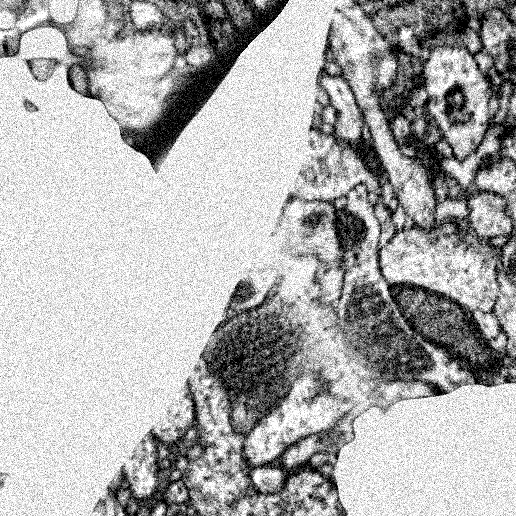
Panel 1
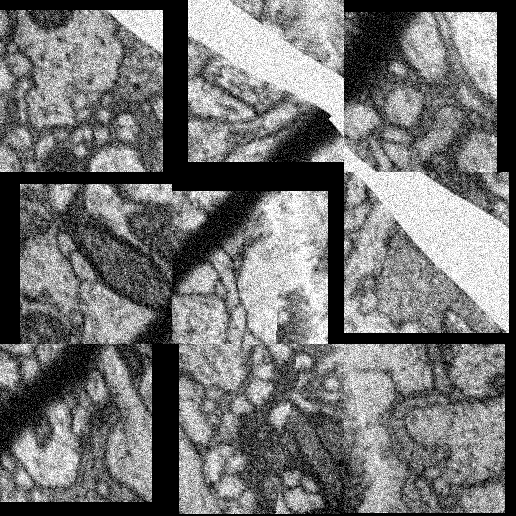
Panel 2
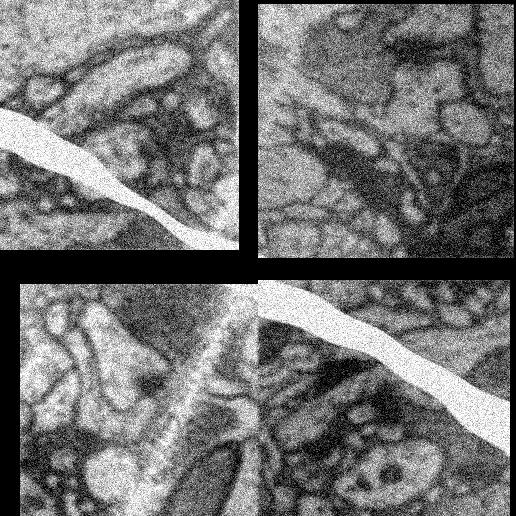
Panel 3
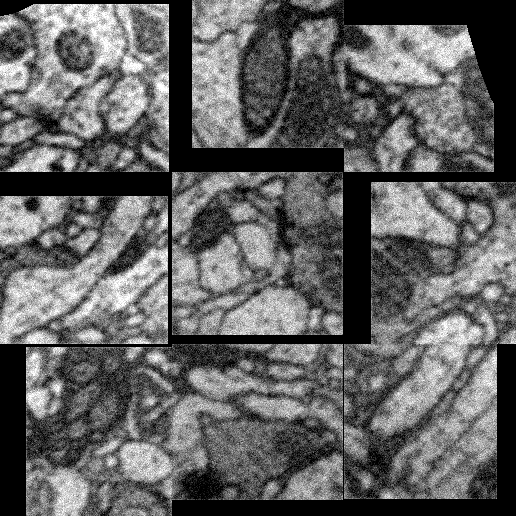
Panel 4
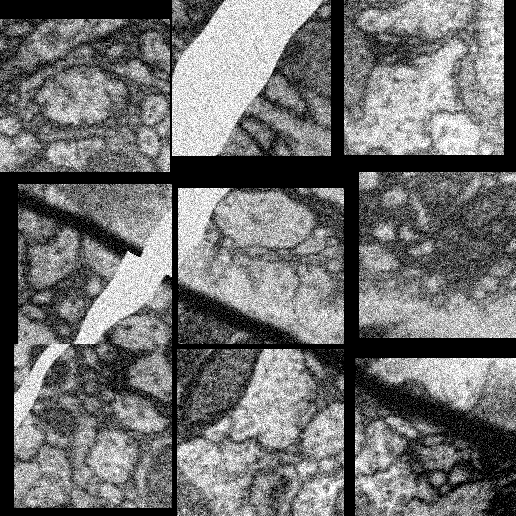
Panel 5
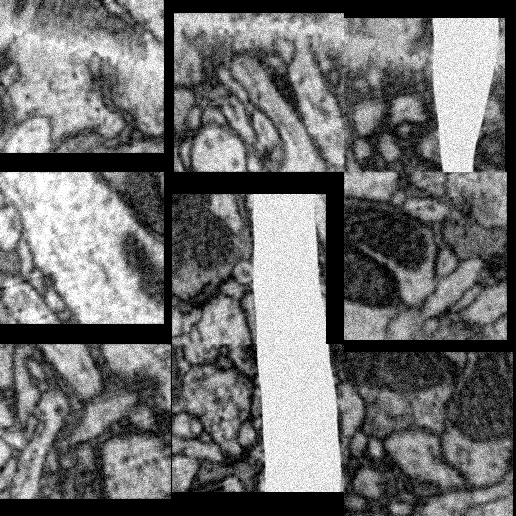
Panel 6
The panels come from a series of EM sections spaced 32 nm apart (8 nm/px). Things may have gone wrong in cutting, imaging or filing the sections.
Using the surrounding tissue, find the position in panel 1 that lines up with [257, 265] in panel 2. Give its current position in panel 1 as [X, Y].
[257, 286]

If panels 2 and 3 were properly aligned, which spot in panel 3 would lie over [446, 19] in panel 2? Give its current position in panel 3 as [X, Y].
[129, 38]

